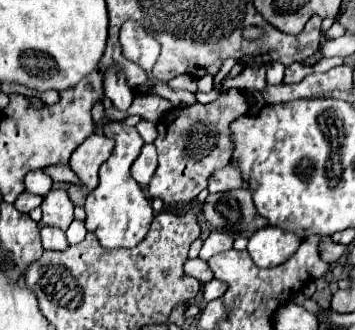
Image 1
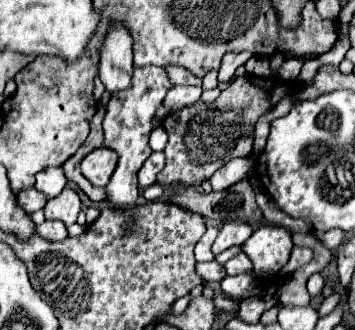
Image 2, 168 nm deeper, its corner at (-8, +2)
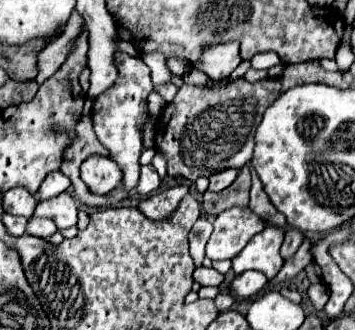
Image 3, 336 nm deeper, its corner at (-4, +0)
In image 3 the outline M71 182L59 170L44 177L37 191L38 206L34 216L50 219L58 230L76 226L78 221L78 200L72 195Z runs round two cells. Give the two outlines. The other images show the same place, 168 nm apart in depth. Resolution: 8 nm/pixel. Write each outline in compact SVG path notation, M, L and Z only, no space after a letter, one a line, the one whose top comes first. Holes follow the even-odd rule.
M59 170L52 171L49 175L44 177L37 191L36 198L42 201L53 199L64 192L70 191L70 189L71 182L66 175Z
M72 191L64 192L53 199L38 200L38 206L34 210L34 216L50 219L58 230L63 231L76 226L78 221L78 200L72 195Z

